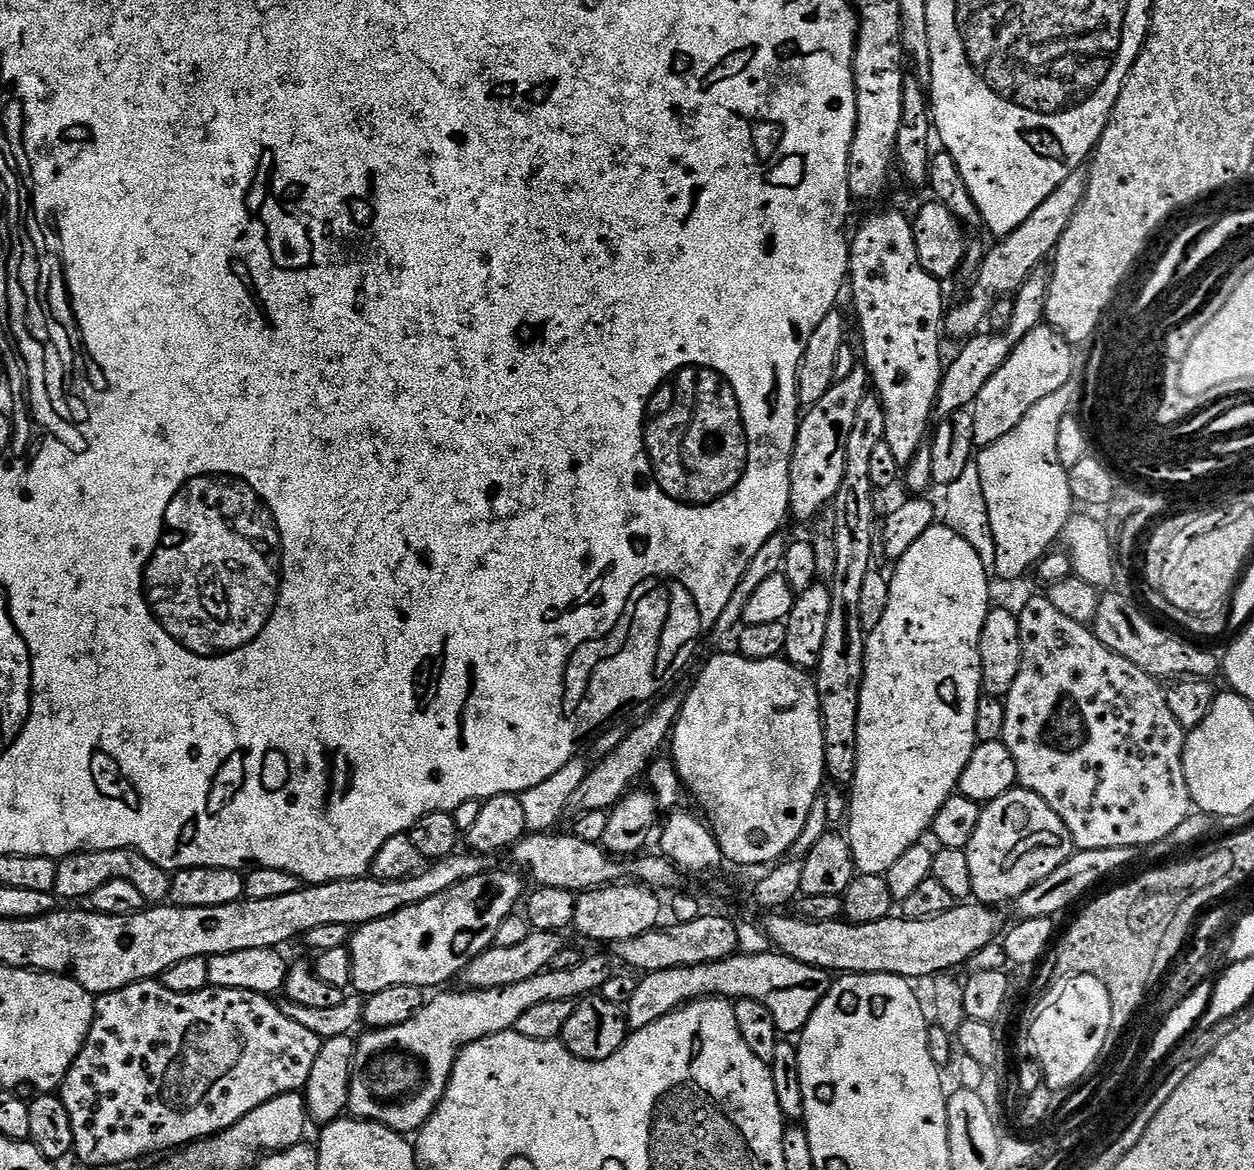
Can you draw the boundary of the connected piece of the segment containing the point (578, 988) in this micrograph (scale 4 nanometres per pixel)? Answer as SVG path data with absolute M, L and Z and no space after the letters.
M585 955L579 962L578 966L570 966L570 970L549 970L546 972L539 972L534 978L526 978L526 982L514 982L505 988L468 988L464 992L444 992L448 990L440 990L435 993L436 996L427 1001L422 1010L418 1010L418 1014L414 1014L414 1018L410 1018L410 1022L402 1022L402 1026L390 1026L389 1028L373 1028L365 1031L365 1036L361 1040L355 1041L356 1053L352 1055L352 1077L350 1078L350 1086L348 1087L348 1106L347 1111L351 1113L355 1119L358 1120L373 1120L375 1124L386 1126L390 1130L401 1134L419 1133L420 1129L424 1127L424 1123L430 1119L434 1114L434 1110L438 1106L438 1102L442 1102L442 1098L446 1094L446 1086L452 1077L452 1067L458 1058L460 1051L468 1044L478 1042L487 1036L493 1036L499 1032L507 1032L515 1029L518 1018L522 1018L522 1014L526 1014L526 1010L531 1010L534 1006L539 1006L542 1002L566 1002L567 1000L576 1002L586 996L599 993L610 975L608 969L608 960L604 956L588 956Z

